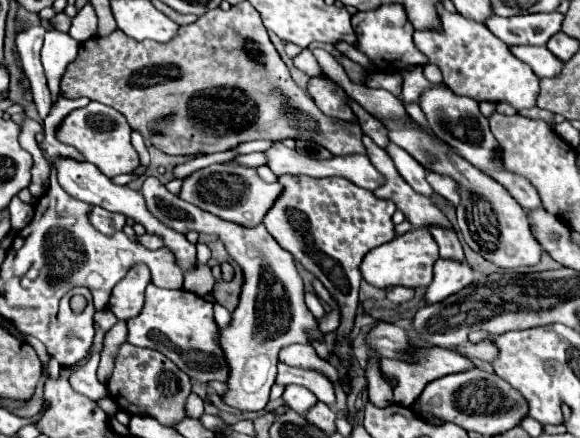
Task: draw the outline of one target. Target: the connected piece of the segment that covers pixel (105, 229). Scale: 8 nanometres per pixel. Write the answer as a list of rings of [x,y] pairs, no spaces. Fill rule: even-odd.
[[[92,207],[92,211],[90,211],[90,223],[104,235],[112,235],[123,229],[126,219],[123,214],[106,211],[100,207]]]

